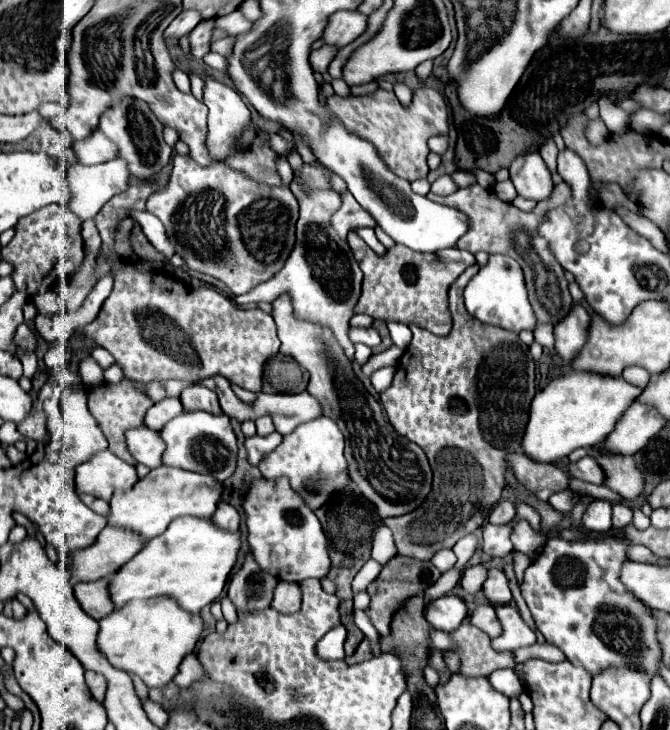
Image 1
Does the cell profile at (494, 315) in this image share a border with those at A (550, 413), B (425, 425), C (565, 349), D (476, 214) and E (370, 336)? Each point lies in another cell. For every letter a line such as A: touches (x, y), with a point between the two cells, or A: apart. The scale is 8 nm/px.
A: apart
B: touches (476, 317)
C: apart
D: touches (523, 279)
E: apart

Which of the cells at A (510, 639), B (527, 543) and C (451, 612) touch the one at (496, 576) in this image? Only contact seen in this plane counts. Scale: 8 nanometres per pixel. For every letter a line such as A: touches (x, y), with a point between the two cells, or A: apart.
A: touches (503, 605)
B: apart
C: apart

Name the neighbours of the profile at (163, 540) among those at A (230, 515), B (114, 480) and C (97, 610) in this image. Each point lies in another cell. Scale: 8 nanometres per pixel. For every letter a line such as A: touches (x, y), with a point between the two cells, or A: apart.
A: touches (222, 528)
B: apart
C: touches (110, 594)

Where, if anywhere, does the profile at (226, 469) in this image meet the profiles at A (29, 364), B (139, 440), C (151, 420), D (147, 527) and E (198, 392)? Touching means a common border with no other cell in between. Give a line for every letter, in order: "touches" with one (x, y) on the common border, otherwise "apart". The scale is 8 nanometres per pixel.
A: apart
B: touches (164, 446)
C: touches (169, 420)
D: touches (193, 471)
E: touches (203, 411)

